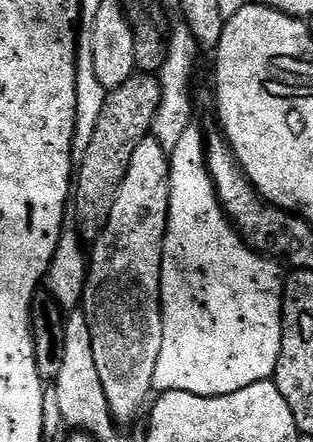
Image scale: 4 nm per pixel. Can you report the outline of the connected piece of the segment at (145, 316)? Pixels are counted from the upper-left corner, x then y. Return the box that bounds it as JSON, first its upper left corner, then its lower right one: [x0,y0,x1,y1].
[82,135,170,423]

